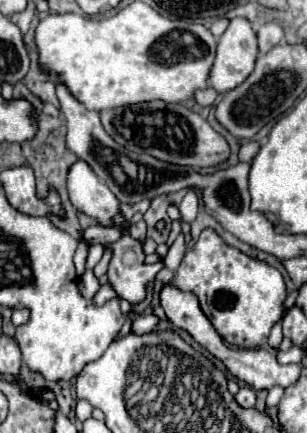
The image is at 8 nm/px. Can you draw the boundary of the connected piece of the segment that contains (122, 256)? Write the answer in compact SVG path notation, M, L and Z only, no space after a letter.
M130 234L110 246L114 252L108 268L112 288L122 300L128 300L130 304L144 302L148 282L154 280L154 276L164 268L164 264L144 264L142 242L130 238Z

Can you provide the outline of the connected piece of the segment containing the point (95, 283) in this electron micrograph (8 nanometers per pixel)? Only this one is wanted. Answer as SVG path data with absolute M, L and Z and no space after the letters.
M88 270L82 278L79 279L78 289L79 292L87 299L92 299L92 296L96 294L96 292L100 288L100 283L96 278L94 278L94 274L92 274L92 270Z

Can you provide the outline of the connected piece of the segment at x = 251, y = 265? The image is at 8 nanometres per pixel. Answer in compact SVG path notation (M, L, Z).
M204 230L192 250L184 254L184 260L174 274L176 288L192 292L206 318L216 332L232 346L256 348L264 346L272 326L284 314L286 284L282 274L266 262L254 260L240 250L228 246L214 230Z

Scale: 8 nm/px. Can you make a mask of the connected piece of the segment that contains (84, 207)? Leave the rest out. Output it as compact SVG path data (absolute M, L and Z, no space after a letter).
M76 160L68 170L68 194L74 208L96 218L98 224L120 224L128 228L128 222L118 214L118 198L84 160Z

